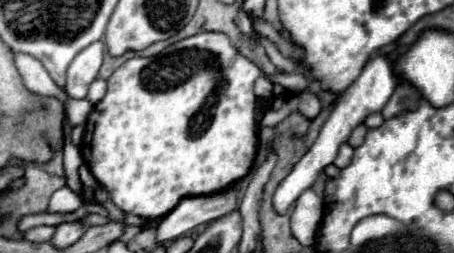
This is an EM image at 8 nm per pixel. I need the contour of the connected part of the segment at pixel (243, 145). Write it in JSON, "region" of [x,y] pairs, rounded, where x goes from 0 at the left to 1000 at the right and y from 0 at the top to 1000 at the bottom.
{"region":[[[441,126],[441,134],[427,134],[419,150],[405,150],[405,158],[388,166],[388,174],[374,174],[348,221],[335,221],[335,229],[295,221],[295,229],[278,237],[260,277],[251,277],[251,292],[233,324],[238,332],[233,379],[198,443],[189,506],[185,506],[185,545],[181,545],[181,569],[176,569],[181,625],[185,625],[189,656],[198,664],[198,680],[207,688],[211,719],[242,767],[247,798],[264,830],[300,846],[300,854],[322,862],[322,870],[344,870],[344,862],[366,854],[410,775],[454,775],[454,767],[471,767],[471,759],[498,751],[507,727],[533,711],[551,680],[551,664],[559,648],[559,617],[564,617],[564,593],[568,593],[559,324],[573,300],[577,300],[577,277],[564,253],[555,253],[546,229],[537,229],[507,174],[507,150],[498,134],[489,134],[489,126]]]}

